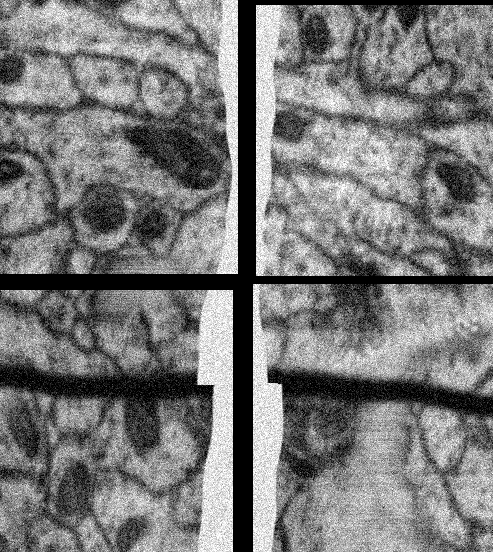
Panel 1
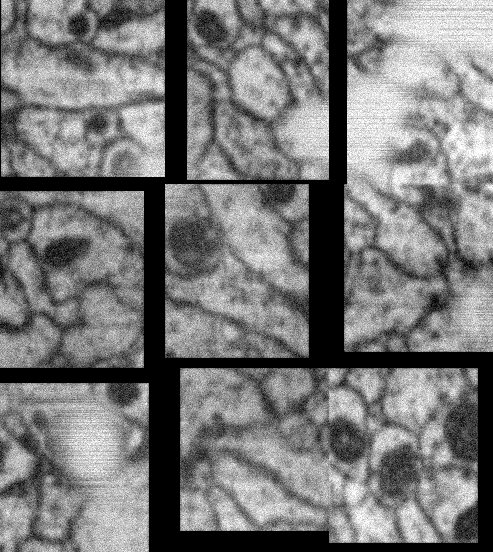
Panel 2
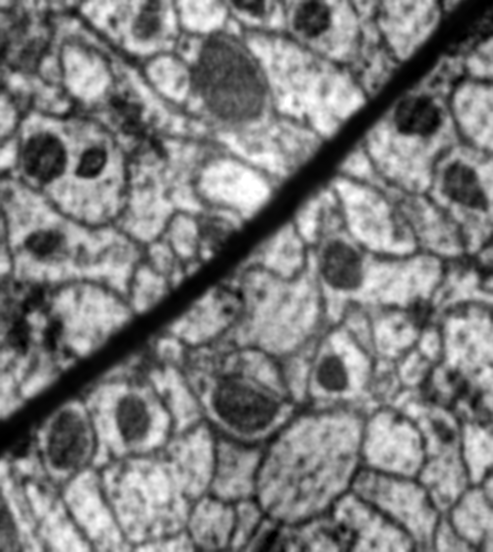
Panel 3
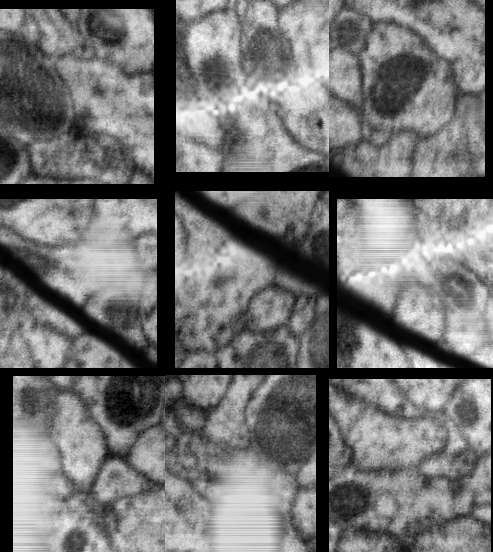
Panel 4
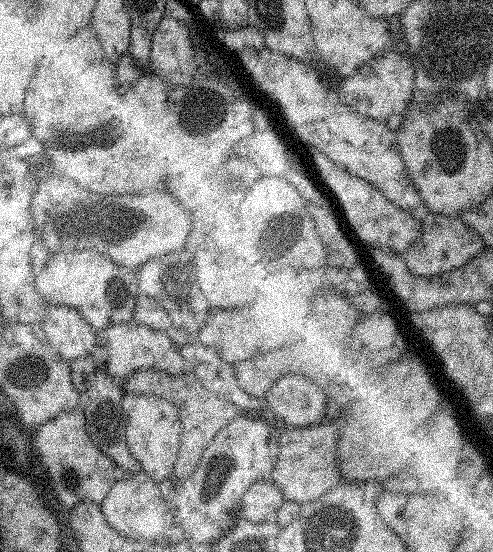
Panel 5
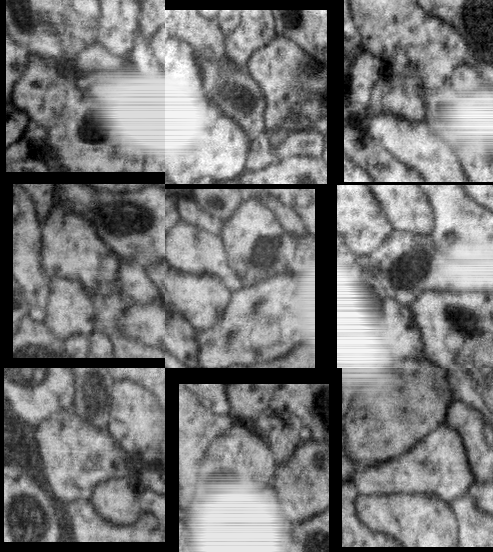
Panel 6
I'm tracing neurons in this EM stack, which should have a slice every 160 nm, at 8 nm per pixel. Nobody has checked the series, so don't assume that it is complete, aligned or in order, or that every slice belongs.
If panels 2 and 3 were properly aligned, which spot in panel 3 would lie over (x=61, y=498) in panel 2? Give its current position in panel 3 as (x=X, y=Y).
(x=226, y=468)

